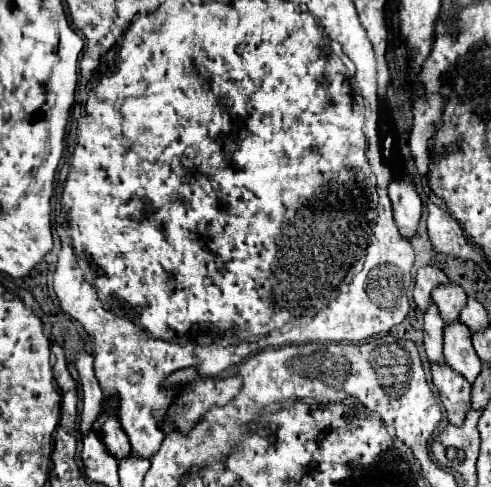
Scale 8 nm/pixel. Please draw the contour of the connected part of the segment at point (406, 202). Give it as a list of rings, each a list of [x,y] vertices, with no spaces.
[[[397,177],[389,185],[389,199],[393,209],[393,219],[401,229],[405,239],[411,239],[417,233],[421,219],[421,199],[415,191],[415,185],[407,177]]]

